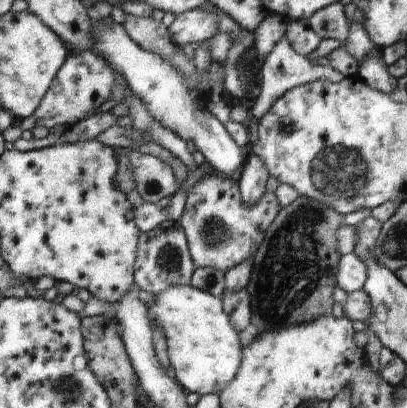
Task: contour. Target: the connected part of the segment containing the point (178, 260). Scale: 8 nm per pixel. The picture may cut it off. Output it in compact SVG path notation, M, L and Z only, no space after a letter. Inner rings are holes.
M167 220L157 228L141 235L138 244L138 260L136 264L137 286L152 294L162 294L170 286L189 286L190 280L195 272L194 262L190 257L186 234L180 222Z

